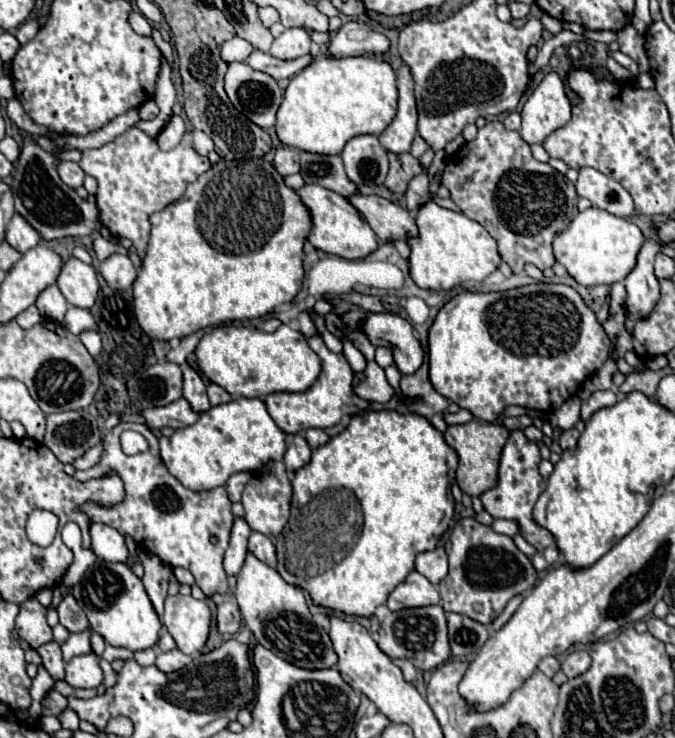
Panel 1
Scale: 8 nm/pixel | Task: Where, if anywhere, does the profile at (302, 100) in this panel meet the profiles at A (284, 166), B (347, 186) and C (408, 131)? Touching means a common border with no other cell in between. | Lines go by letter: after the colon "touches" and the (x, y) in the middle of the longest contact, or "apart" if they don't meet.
A: touches (291, 148)
B: touches (318, 153)
C: touches (397, 104)

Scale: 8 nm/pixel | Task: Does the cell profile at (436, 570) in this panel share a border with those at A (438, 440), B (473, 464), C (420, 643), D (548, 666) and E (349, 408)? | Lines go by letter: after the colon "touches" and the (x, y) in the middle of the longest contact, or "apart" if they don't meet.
A: touches (423, 552)
B: apart
C: apart
D: apart
E: apart

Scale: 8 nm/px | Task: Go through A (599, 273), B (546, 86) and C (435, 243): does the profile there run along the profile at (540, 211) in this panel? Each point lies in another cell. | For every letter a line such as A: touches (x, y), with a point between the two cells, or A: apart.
A: touches (558, 233)
B: touches (524, 139)
C: touches (487, 231)

